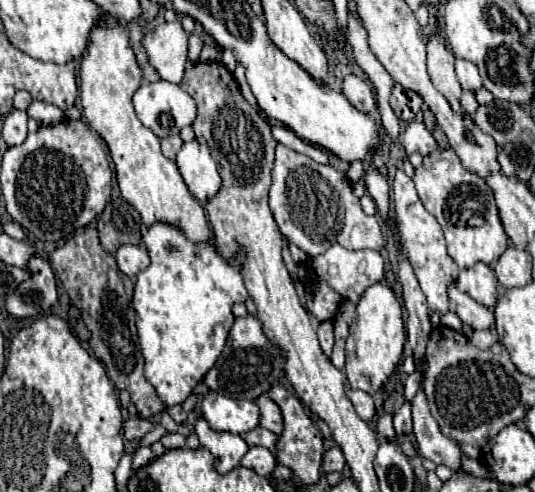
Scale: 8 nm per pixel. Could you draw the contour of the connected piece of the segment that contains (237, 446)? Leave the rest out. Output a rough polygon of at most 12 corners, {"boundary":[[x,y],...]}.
{"boundary":[[196,421],[202,447],[222,475],[236,469],[248,451],[240,435],[214,431]]}

